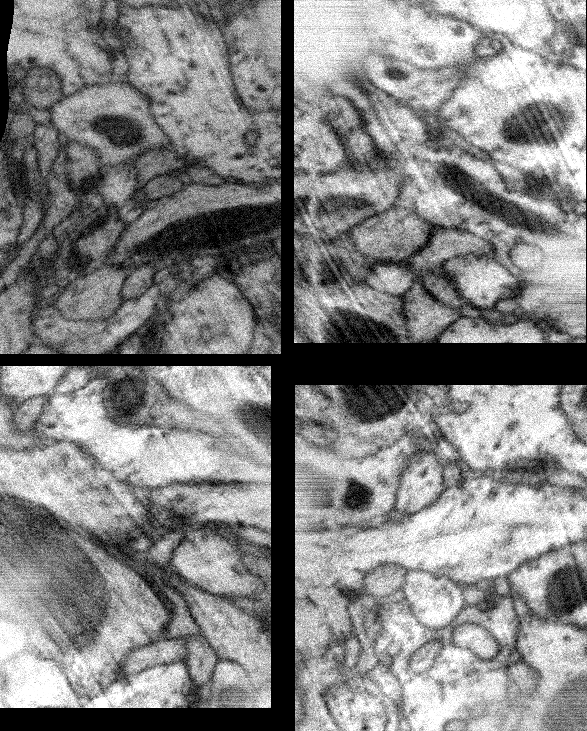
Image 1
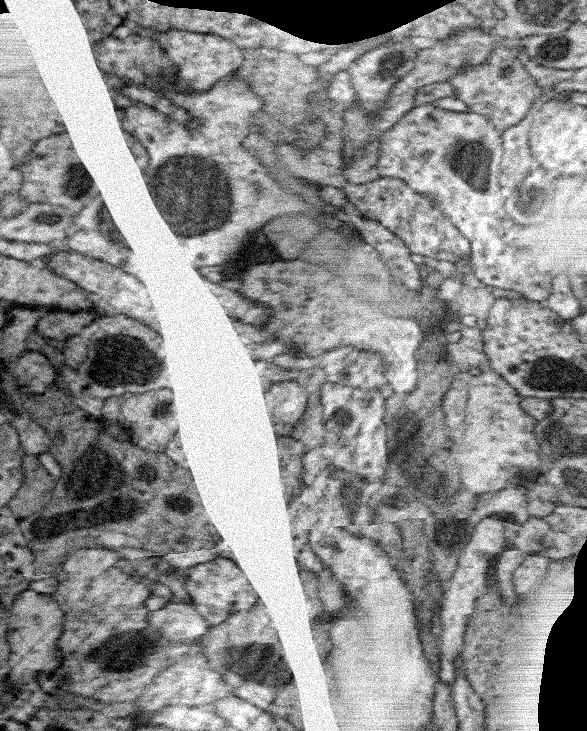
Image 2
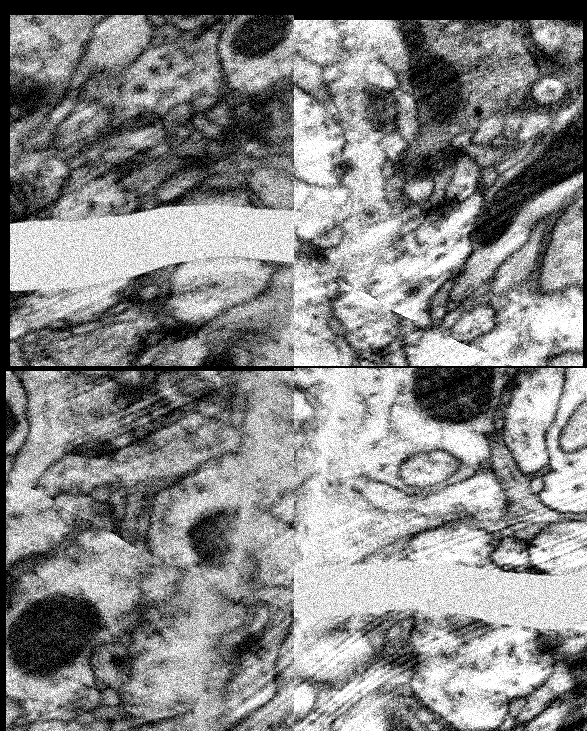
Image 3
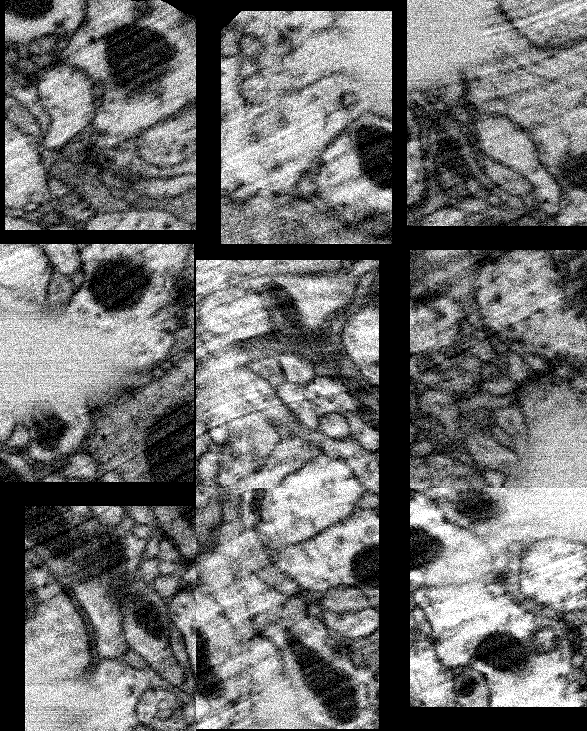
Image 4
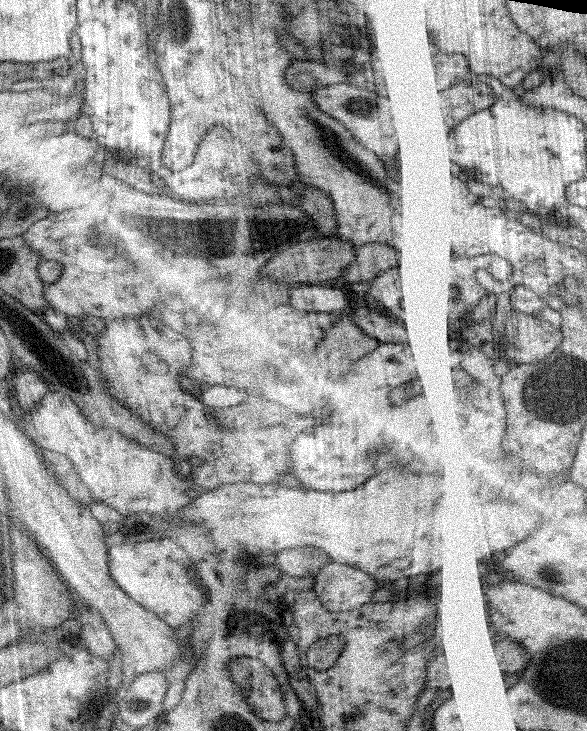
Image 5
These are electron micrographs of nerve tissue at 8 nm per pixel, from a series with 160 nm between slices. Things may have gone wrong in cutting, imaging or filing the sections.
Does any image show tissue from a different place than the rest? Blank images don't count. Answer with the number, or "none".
2

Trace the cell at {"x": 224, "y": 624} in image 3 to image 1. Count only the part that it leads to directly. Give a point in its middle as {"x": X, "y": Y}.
{"x": 439, "y": 603}

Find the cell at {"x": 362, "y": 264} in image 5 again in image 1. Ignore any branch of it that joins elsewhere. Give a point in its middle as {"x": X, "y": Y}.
{"x": 446, "y": 244}

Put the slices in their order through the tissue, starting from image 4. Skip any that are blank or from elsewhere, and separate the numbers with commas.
4, 3, 5, 1

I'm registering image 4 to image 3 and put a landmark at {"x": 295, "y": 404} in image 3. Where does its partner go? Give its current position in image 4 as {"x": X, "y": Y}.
{"x": 341, "y": 144}

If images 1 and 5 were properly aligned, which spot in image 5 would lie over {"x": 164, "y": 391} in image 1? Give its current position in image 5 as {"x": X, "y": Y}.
{"x": 125, "y": 417}

